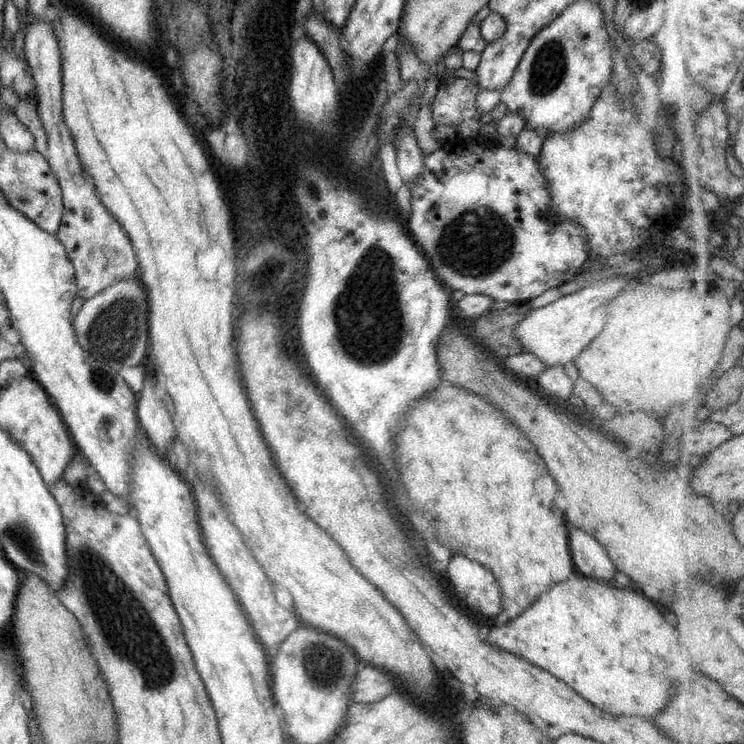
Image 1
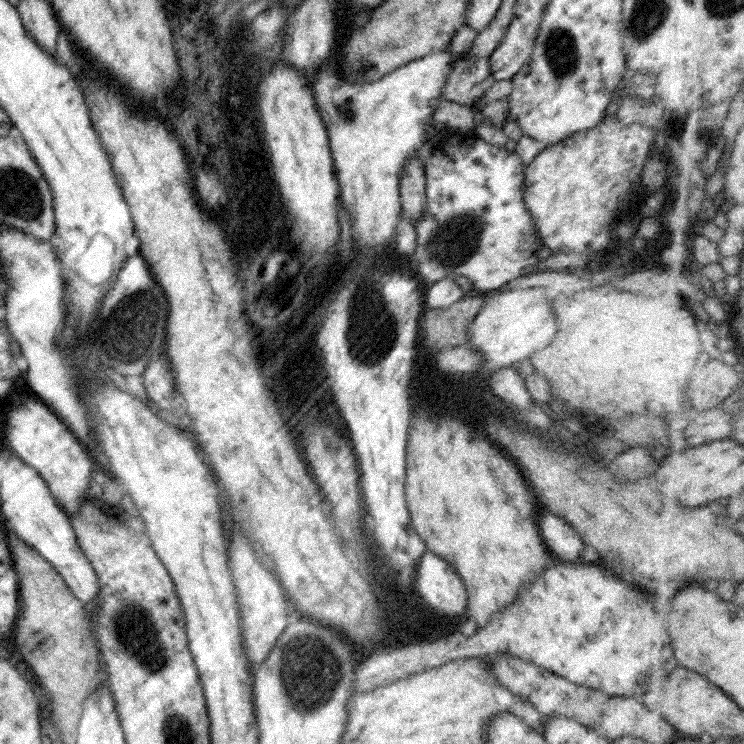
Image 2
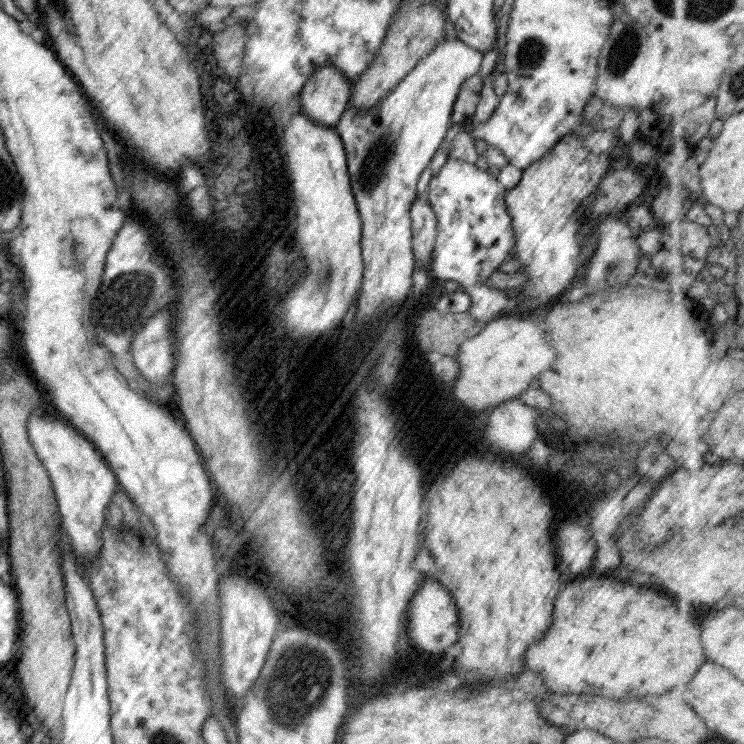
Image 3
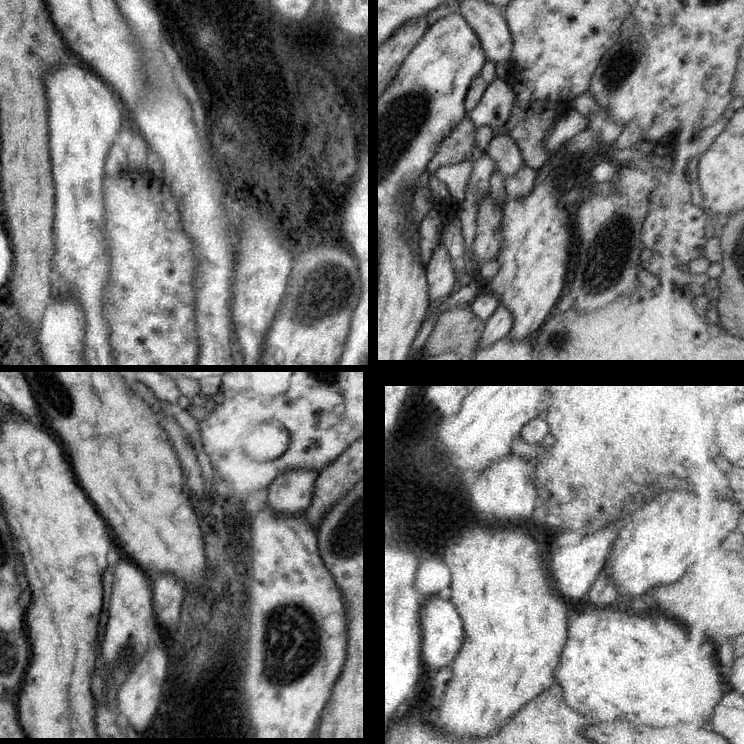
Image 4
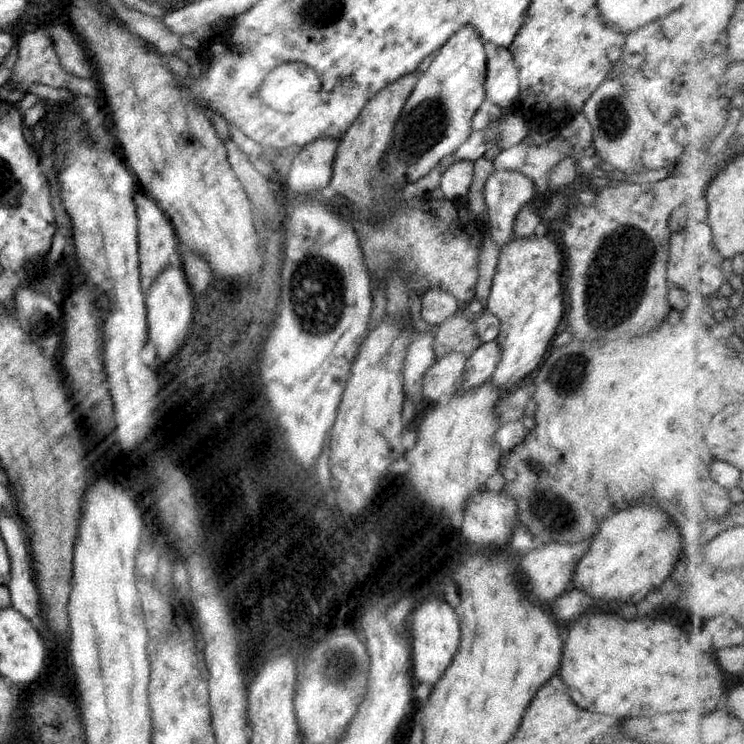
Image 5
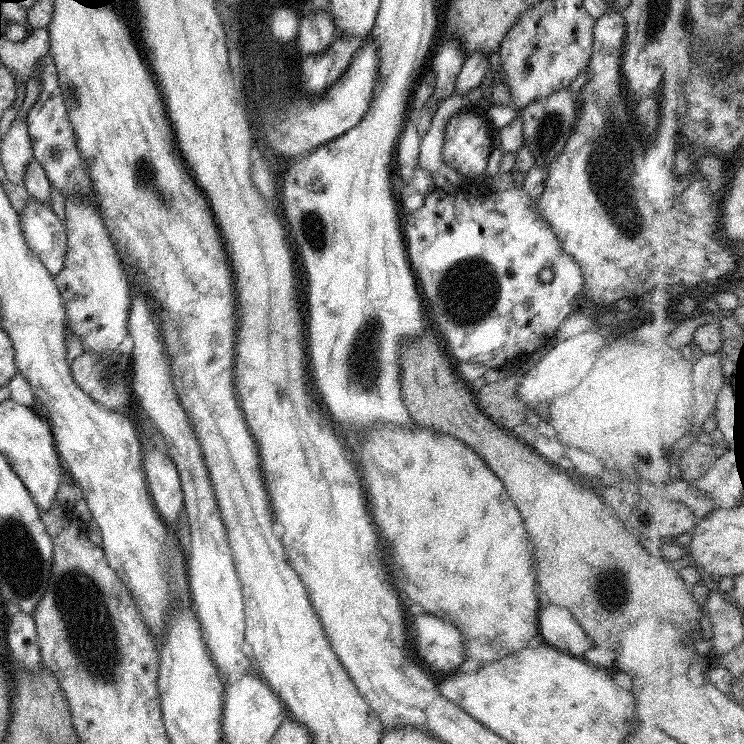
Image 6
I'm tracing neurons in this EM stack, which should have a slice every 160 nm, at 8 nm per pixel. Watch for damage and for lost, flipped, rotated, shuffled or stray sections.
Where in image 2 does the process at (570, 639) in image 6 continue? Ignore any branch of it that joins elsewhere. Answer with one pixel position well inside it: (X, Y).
(563, 542)

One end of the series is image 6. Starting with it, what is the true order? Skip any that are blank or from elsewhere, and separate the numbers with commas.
6, 1, 2, 3, 4, 5

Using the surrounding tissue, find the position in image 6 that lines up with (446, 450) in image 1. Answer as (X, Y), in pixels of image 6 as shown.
(424, 515)

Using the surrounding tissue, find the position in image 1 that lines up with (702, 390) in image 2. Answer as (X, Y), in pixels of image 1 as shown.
(718, 395)

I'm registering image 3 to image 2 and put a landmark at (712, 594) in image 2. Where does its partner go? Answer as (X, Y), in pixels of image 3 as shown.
(736, 592)

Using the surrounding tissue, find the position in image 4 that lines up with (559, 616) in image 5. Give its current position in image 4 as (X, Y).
(563, 625)

